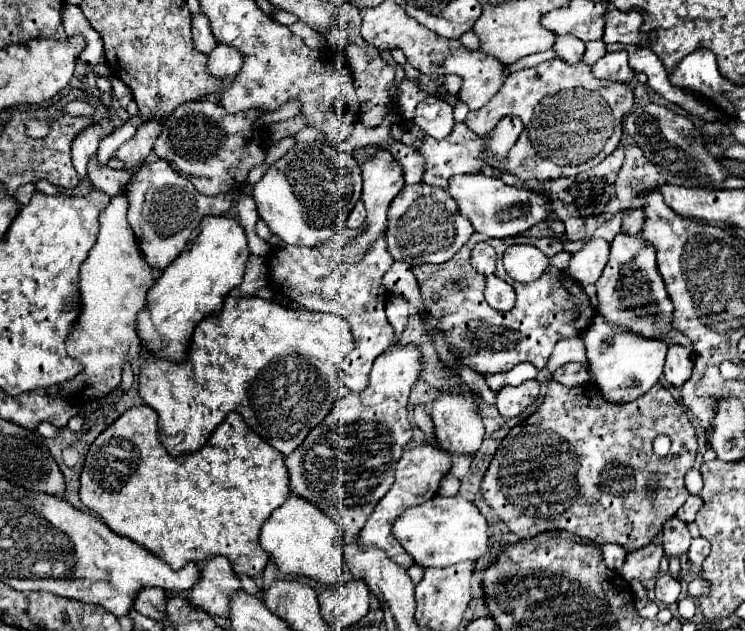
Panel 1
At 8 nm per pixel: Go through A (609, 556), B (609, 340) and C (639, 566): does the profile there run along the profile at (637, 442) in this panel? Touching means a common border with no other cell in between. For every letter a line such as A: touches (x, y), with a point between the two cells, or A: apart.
A: touches (617, 544)
B: touches (623, 401)
C: touches (642, 546)

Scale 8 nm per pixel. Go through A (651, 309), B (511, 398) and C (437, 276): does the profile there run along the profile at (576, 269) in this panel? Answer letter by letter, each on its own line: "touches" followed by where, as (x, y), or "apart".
A: touches (605, 265)
B: apart
C: touches (574, 278)

